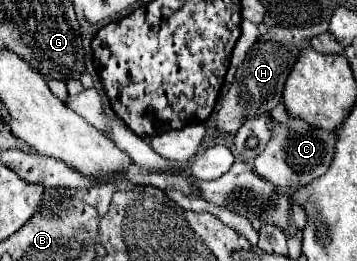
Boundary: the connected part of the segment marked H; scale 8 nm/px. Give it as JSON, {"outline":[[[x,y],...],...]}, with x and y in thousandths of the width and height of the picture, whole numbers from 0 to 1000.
{"outline":[[[916,88],[866,103],[866,111],[759,103],[742,134],[725,134],[714,172],[692,203],[692,226],[658,280],[653,326],[625,372],[619,418],[608,433],[608,494],[630,510],[664,510],[675,456],[754,433],[787,387],[804,287],[815,280],[815,257],[826,249],[838,203],[866,172],[866,149],[877,149],[882,134],[899,134],[905,119],[916,119]]]}

